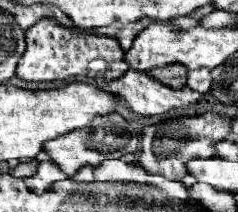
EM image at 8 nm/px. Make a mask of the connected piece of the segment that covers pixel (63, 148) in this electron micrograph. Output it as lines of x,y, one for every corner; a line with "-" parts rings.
85,129
85,131
75,131
67,137
61,139
53,139
49,143
45,143
45,151
51,155
51,159
67,173
67,175
75,175
79,167
83,165
99,165
107,159
113,157
95,157
103,151
97,151
93,147
89,147
89,141
93,137
93,129

